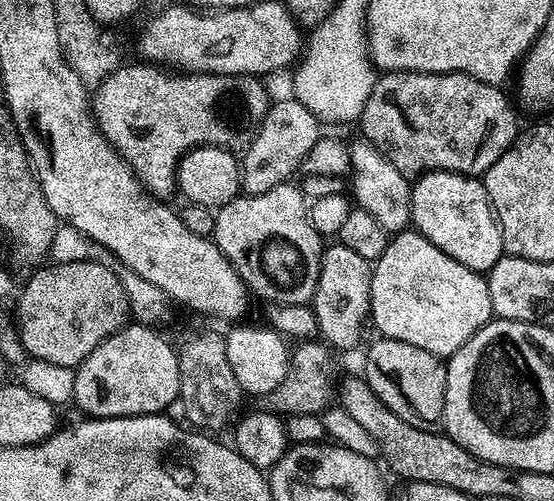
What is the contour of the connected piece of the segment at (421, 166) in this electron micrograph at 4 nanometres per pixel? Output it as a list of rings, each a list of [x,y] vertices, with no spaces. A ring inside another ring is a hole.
[[[384,73],[376,78],[376,85],[372,88],[370,99],[367,100],[366,107],[362,111],[358,127],[364,131],[365,140],[372,142],[381,153],[387,155],[390,163],[394,163],[394,167],[398,167],[398,171],[402,171],[402,175],[406,178],[416,179],[429,171],[483,175],[516,142],[522,129],[522,124],[520,125],[519,119],[516,118],[516,109],[508,102],[504,91],[501,86],[479,81],[468,73]]]

